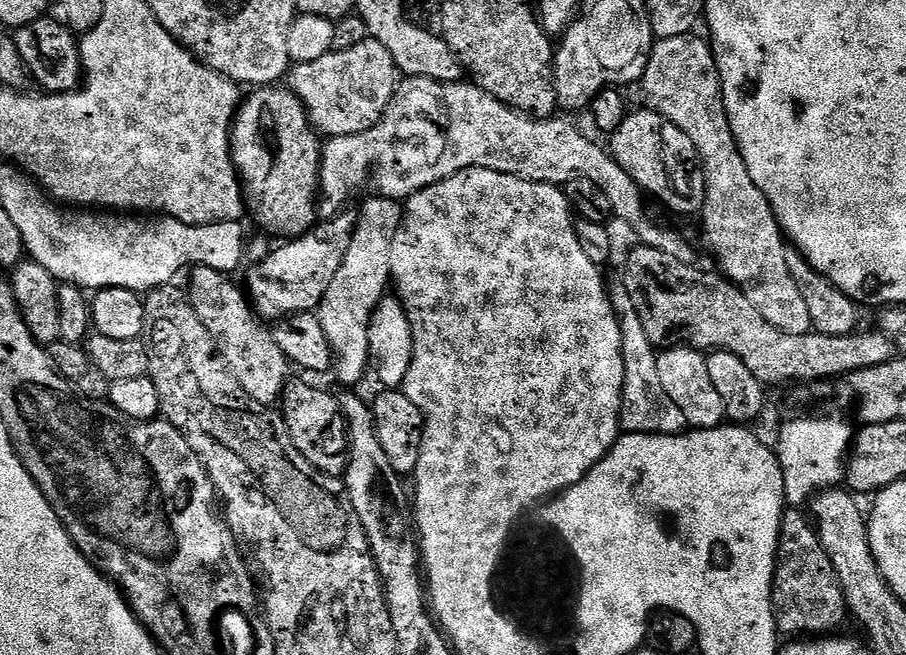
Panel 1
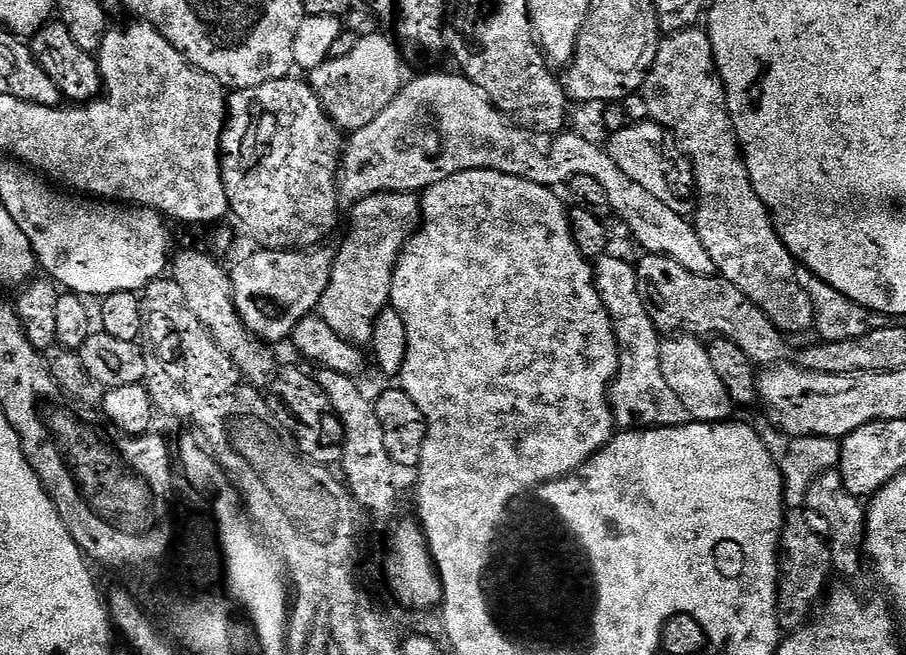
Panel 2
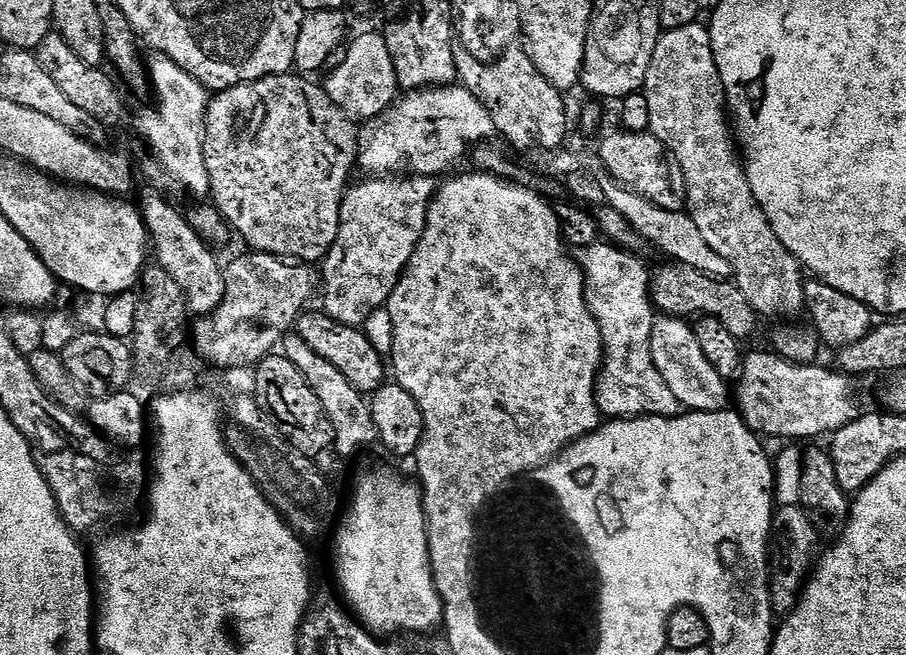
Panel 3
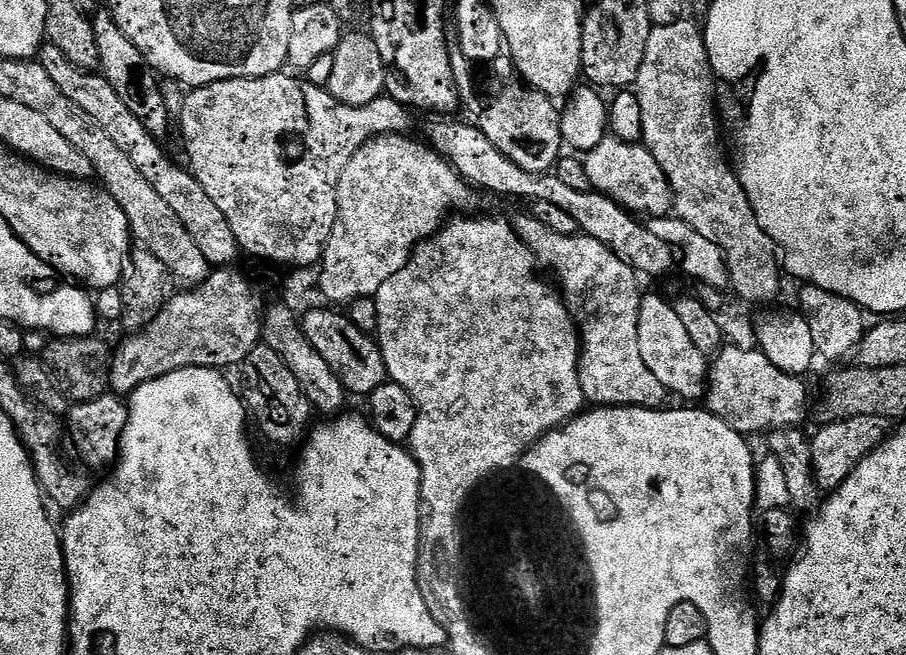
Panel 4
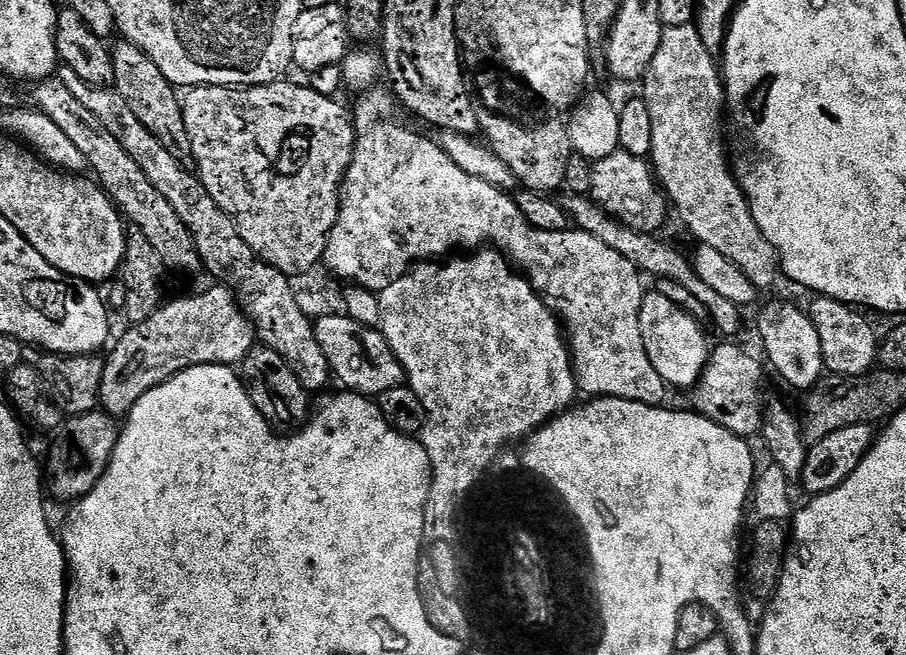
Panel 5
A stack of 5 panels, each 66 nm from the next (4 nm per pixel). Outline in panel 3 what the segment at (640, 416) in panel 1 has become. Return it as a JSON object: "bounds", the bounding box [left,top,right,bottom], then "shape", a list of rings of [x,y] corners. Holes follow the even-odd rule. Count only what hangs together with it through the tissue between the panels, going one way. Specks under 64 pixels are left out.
{"bounds":[578,242,682,420],"shape":[[[597,242],[579,253],[578,263],[584,271],[584,297],[588,303],[590,314],[598,322],[598,330],[604,343],[604,363],[600,366],[600,375],[596,377],[596,401],[600,407],[600,415],[604,418],[630,420],[637,416],[679,416],[682,405],[674,398],[672,391],[666,386],[662,374],[652,361],[650,338],[652,337],[652,321],[654,305],[650,299],[650,272],[633,253],[617,248],[611,242]]]}

